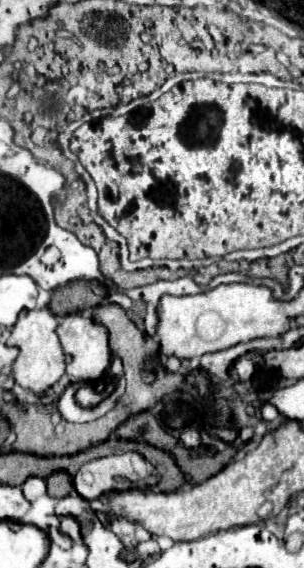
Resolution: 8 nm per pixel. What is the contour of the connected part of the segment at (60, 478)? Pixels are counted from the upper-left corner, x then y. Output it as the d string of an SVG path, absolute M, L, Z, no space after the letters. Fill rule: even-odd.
M57 471L47 477L47 493L51 497L67 497L71 491L73 491L73 483L67 471Z

